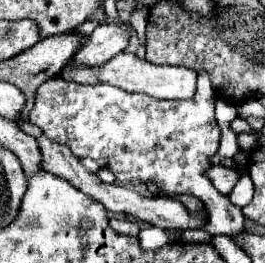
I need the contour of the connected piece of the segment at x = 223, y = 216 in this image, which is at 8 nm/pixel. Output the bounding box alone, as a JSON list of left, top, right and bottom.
[30,71,244,235]

